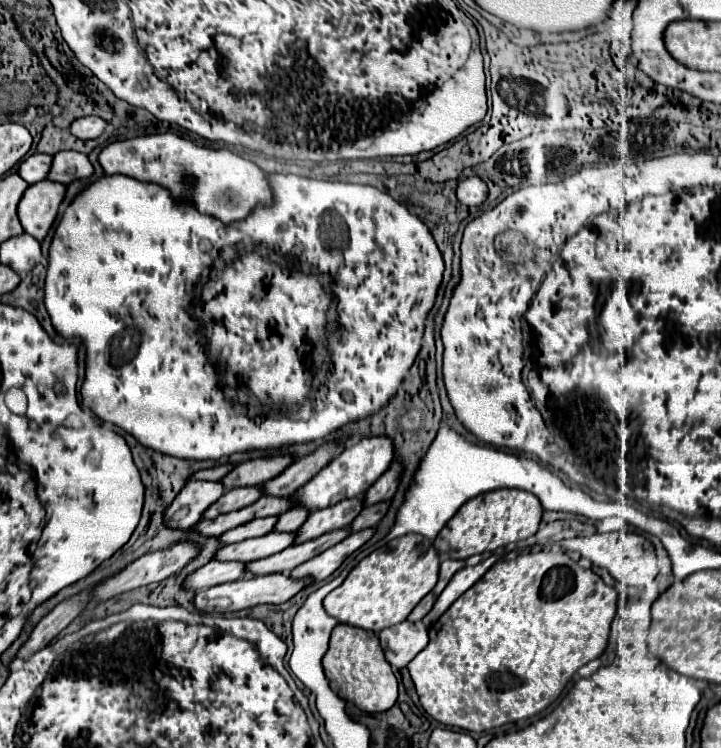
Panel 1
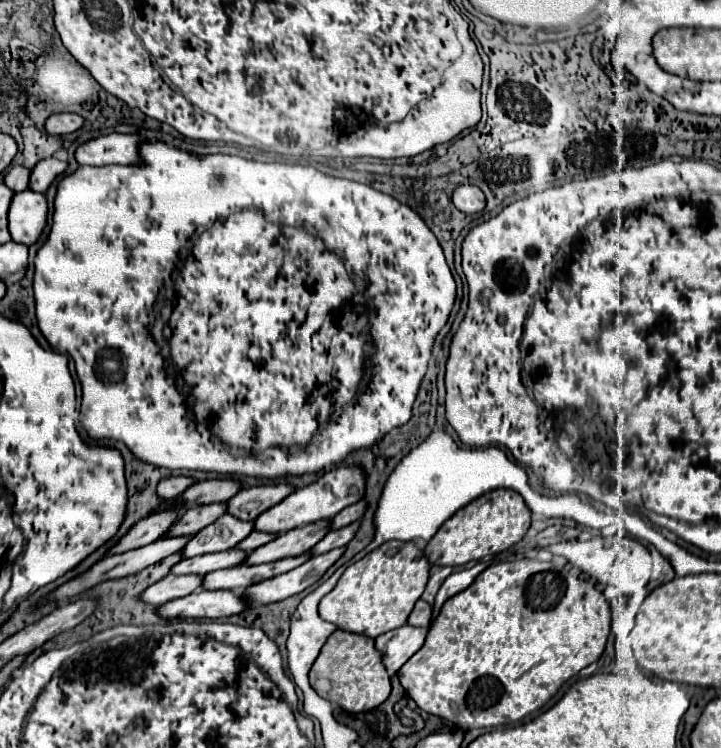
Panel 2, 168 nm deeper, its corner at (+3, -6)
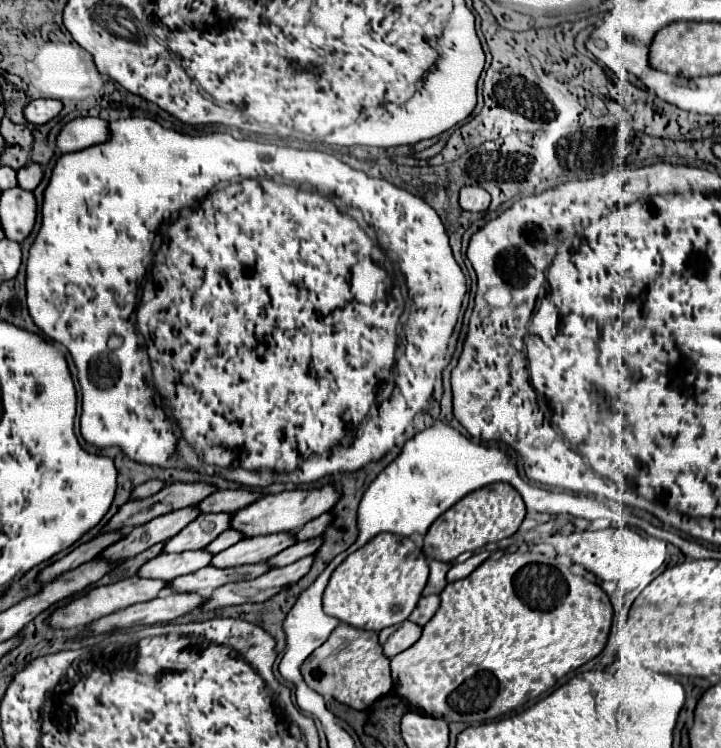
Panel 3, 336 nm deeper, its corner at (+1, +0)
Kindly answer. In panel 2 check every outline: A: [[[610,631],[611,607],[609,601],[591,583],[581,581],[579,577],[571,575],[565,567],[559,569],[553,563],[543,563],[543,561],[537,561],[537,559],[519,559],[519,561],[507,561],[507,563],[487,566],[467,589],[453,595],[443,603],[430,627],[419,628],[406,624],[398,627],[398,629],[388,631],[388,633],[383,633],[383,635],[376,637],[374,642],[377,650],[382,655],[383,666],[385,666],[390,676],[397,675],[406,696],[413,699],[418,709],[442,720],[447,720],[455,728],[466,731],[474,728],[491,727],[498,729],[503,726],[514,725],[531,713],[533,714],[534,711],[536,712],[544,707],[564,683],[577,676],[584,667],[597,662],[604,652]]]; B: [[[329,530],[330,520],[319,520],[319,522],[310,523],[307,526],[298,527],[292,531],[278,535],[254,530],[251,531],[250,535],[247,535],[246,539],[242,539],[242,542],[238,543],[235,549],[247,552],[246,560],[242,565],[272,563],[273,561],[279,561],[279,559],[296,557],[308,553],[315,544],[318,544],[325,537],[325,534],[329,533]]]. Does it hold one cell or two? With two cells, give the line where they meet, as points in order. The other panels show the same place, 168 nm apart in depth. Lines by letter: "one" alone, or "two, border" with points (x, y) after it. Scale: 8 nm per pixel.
A: two, border (428, 628), (422, 645), (398, 669), (396, 674)
B: two, border (276, 536), (263, 545), (256, 546), (247, 552)

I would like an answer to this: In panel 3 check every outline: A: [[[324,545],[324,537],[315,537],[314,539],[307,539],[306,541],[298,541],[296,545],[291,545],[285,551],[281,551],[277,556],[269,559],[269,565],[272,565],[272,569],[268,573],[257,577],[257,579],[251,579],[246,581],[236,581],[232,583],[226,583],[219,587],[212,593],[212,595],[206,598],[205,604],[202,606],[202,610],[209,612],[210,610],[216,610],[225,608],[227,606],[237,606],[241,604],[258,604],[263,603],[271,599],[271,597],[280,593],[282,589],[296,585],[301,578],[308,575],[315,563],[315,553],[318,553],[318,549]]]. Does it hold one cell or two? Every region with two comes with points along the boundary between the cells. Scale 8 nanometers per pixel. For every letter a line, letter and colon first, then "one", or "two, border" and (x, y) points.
A: two, border (313, 555), (309, 554), (289, 564), (272, 568)

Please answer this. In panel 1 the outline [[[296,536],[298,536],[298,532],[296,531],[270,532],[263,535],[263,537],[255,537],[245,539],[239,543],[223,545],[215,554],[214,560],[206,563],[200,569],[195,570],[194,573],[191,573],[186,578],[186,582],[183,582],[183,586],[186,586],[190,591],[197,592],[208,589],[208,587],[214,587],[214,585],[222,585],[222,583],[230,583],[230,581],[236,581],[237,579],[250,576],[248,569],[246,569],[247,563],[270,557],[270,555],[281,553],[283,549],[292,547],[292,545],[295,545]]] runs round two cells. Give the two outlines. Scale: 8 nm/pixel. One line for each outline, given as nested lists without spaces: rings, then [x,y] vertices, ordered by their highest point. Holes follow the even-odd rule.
[[[270,532],[263,537],[245,539],[239,543],[223,545],[215,554],[214,560],[218,561],[240,561],[250,563],[281,553],[295,545],[298,532]]]
[[[211,560],[191,573],[186,578],[186,582],[183,582],[183,586],[186,586],[190,591],[197,592],[208,589],[208,587],[214,587],[214,585],[243,579],[246,576],[250,576],[248,569],[246,569],[246,563]]]

